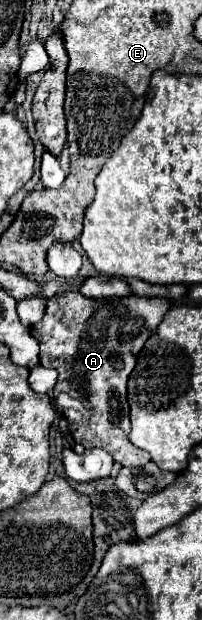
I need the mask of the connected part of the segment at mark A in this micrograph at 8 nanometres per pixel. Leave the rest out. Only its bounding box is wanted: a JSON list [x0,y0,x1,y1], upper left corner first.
[32,292,170,466]

